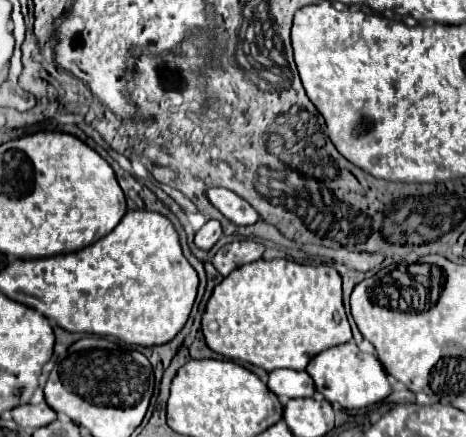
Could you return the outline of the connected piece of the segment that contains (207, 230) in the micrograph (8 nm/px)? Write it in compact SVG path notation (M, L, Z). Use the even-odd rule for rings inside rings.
M207 221L207 223L197 231L197 235L195 235L195 245L197 245L199 249L211 249L211 247L219 241L221 235L223 235L221 223L219 223L219 221Z

